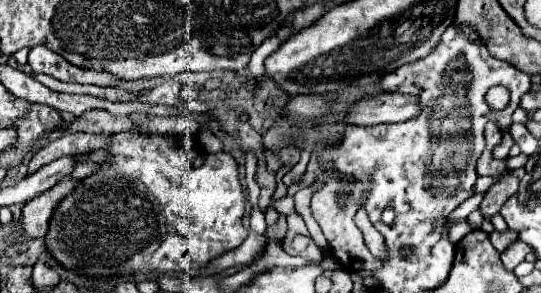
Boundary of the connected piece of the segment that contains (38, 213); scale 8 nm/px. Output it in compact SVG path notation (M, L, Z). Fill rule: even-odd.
M61 180L51 190L39 194L23 206L23 230L27 238L43 238L49 232L49 220L61 198L77 188L77 180Z

